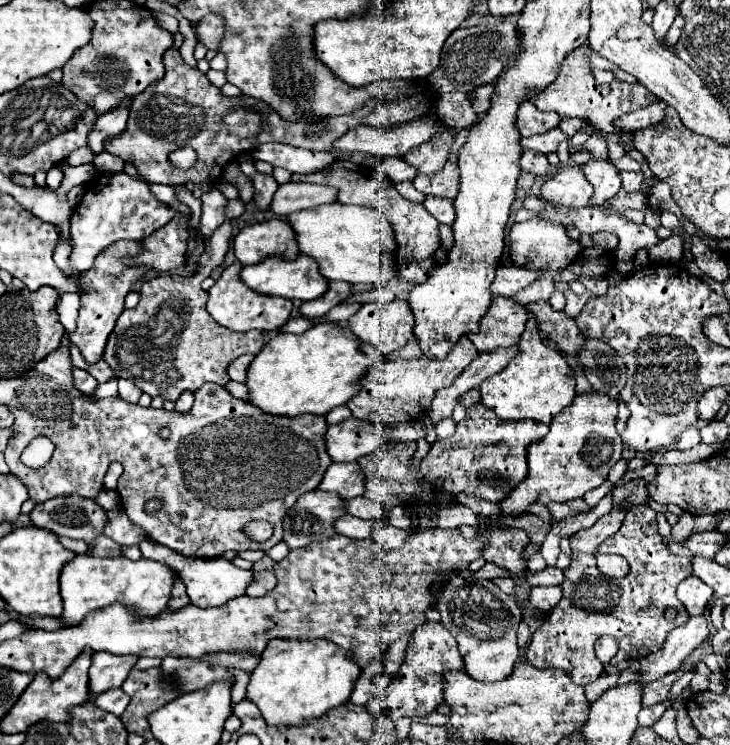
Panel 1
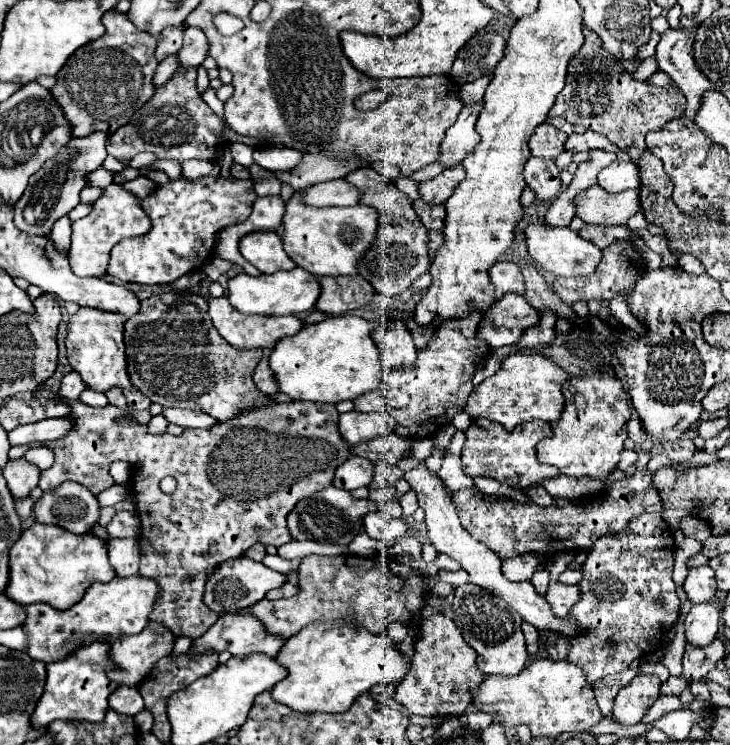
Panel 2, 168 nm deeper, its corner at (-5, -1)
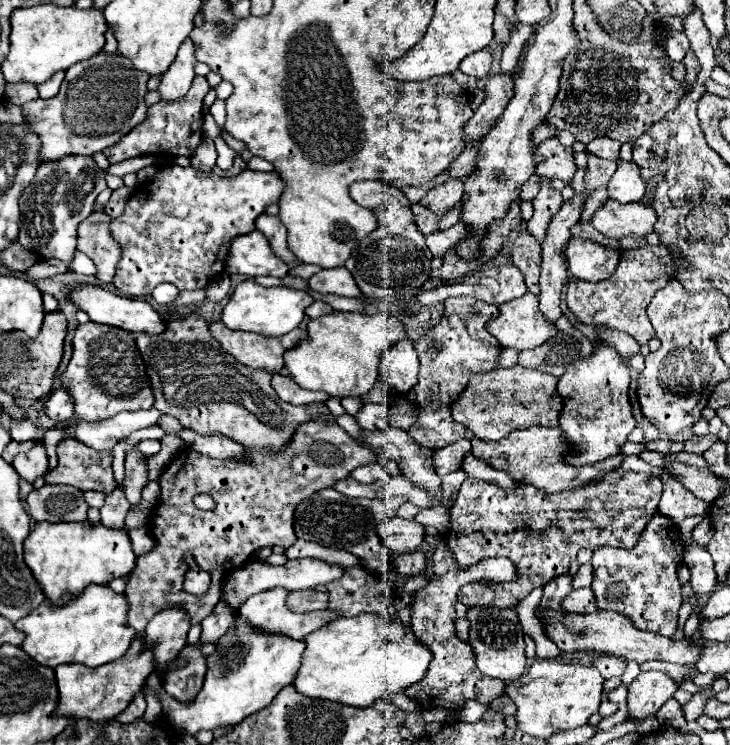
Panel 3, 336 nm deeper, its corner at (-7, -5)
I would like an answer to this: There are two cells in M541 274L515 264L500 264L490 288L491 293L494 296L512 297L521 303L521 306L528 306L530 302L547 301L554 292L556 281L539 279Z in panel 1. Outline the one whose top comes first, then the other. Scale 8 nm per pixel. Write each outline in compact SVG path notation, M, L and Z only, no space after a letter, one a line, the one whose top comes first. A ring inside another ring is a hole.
M500 264L496 269L495 279L490 288L491 293L494 296L504 295L513 298L513 295L516 295L518 291L539 279L541 274L541 272L525 269L525 267L515 264Z
M536 279L534 283L513 295L512 299L521 303L521 306L528 306L530 302L547 301L554 292L555 282L553 279Z

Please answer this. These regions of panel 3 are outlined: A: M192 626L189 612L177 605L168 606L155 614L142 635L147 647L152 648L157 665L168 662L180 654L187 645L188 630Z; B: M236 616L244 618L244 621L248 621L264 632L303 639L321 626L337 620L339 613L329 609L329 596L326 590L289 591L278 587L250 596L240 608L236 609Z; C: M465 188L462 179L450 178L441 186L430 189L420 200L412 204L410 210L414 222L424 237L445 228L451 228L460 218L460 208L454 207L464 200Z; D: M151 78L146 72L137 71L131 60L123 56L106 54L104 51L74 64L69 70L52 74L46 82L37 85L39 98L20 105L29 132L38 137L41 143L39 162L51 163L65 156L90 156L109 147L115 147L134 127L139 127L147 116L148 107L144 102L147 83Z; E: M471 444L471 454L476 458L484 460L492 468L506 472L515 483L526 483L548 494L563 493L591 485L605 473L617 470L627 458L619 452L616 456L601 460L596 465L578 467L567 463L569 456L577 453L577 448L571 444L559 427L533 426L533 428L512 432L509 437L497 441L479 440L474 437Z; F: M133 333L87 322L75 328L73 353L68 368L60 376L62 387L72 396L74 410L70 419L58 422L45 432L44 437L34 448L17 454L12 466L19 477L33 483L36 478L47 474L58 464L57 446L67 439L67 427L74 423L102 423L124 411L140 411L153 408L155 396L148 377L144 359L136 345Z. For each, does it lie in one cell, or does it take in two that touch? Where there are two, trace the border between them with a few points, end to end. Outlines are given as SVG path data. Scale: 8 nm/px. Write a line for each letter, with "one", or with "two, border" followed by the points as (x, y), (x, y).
A: one
B: two, border (289, 591), (285, 604), (294, 612), (328, 609)
C: two, border (418, 203), (421, 203), (436, 214), (445, 213), (453, 207)
D: two, border (65, 70), (65, 75), (58, 91), (52, 97), (46, 99), (39, 98)
E: one
F: two, border (42, 440), (41, 443), (48, 456), (49, 468)

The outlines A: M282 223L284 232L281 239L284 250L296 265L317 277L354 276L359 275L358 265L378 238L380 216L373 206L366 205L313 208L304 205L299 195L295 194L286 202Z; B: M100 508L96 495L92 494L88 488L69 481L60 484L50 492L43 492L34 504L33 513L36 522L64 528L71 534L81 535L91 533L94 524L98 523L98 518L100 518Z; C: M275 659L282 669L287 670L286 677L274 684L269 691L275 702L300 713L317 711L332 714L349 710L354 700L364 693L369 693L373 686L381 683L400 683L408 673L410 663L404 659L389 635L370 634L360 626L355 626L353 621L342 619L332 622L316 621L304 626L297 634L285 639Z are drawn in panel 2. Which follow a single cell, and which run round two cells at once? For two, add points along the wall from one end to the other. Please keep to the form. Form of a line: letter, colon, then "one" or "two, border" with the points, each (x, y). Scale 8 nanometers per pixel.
A: one
B: one
C: one

